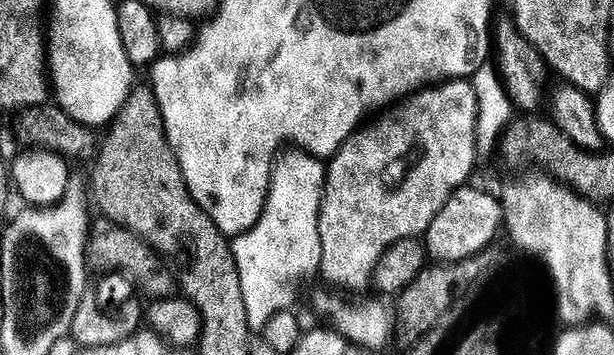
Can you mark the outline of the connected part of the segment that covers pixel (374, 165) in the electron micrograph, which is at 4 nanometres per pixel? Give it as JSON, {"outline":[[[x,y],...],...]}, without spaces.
{"outline":[[[467,79],[450,80],[441,83],[439,86],[429,86],[407,97],[403,102],[397,103],[391,110],[385,111],[379,117],[381,120],[377,124],[370,125],[371,123],[369,123],[352,133],[350,139],[337,150],[335,156],[331,157],[329,164],[332,165],[328,168],[328,185],[324,188],[324,204],[319,209],[319,213],[324,215],[320,247],[328,244],[328,264],[322,261],[319,269],[322,272],[325,268],[328,268],[328,273],[323,275],[325,281],[328,281],[331,285],[337,284],[337,286],[334,286],[340,290],[349,288],[352,292],[364,292],[373,283],[373,273],[379,265],[380,259],[389,249],[401,242],[410,241],[408,239],[411,236],[420,238],[425,235],[431,224],[435,222],[440,212],[447,205],[448,200],[451,199],[452,193],[472,180],[470,179],[472,167],[476,168],[478,164],[476,158],[476,118],[478,110],[478,98],[475,96],[475,90],[471,83]]]}

